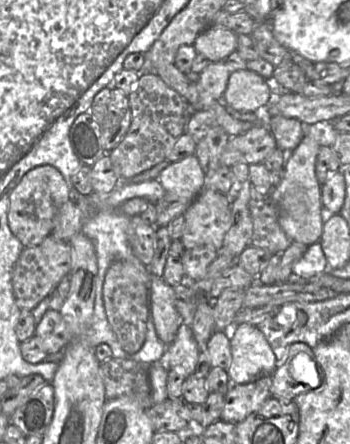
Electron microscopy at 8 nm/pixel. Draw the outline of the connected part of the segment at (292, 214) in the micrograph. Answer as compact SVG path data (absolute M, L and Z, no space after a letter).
M307 134L299 145L287 154L282 167L285 171L281 183L270 192L272 200L278 209L278 222L293 241L310 246L318 242L322 235L323 224L327 216L322 215L321 183L315 173L316 158L321 145Z

